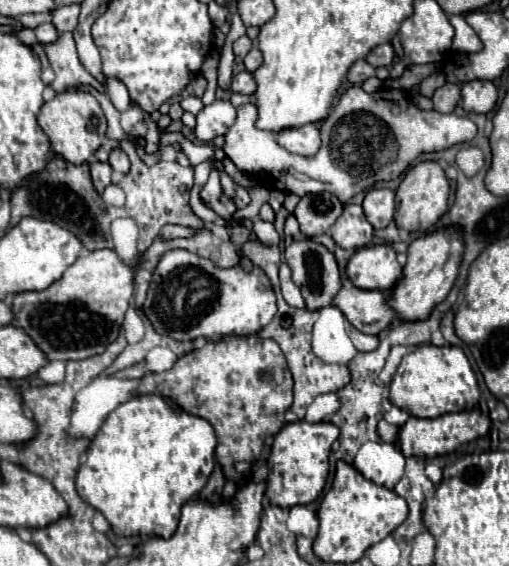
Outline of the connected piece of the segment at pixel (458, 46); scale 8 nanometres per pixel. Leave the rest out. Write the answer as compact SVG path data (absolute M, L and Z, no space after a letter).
M449 16L451 26L455 28L455 36L453 36L453 50L461 52L461 54L469 54L469 52L479 52L483 48L483 42L477 38L475 30L465 22L465 16Z

